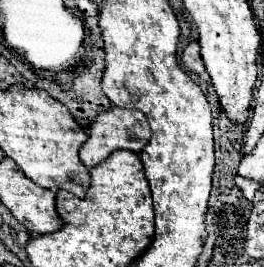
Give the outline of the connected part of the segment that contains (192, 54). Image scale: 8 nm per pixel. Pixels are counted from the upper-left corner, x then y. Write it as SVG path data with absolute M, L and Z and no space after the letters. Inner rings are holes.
M193 41L193 43L189 43L189 45L185 47L185 51L183 51L183 55L181 55L181 61L183 61L183 65L185 65L189 71L197 73L203 81L209 83L211 77L209 77L209 73L205 71L203 59L201 59L201 55L199 55L199 43L197 43L197 41Z

